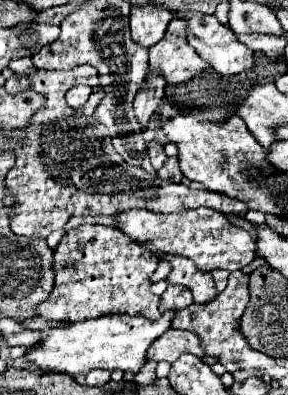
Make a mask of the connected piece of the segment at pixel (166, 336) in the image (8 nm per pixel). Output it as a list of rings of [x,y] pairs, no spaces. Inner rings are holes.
[[[170,328],[168,332],[164,332],[160,338],[156,338],[150,344],[150,348],[146,352],[146,358],[148,360],[156,360],[156,362],[166,360],[166,362],[172,364],[184,352],[190,352],[190,354],[194,354],[198,358],[206,356],[200,350],[200,340],[196,338],[196,334],[192,334],[188,330],[174,330],[174,328]]]

